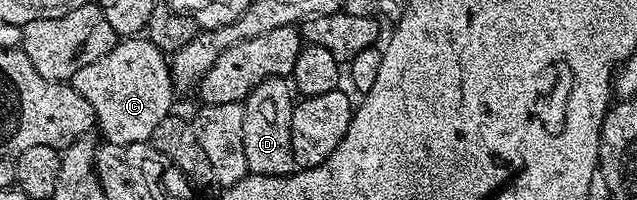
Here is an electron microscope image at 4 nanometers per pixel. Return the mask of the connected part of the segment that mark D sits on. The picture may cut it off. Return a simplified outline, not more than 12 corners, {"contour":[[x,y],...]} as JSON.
{"contour":[[286,78],[244,103],[244,160],[260,176],[294,173]]}

